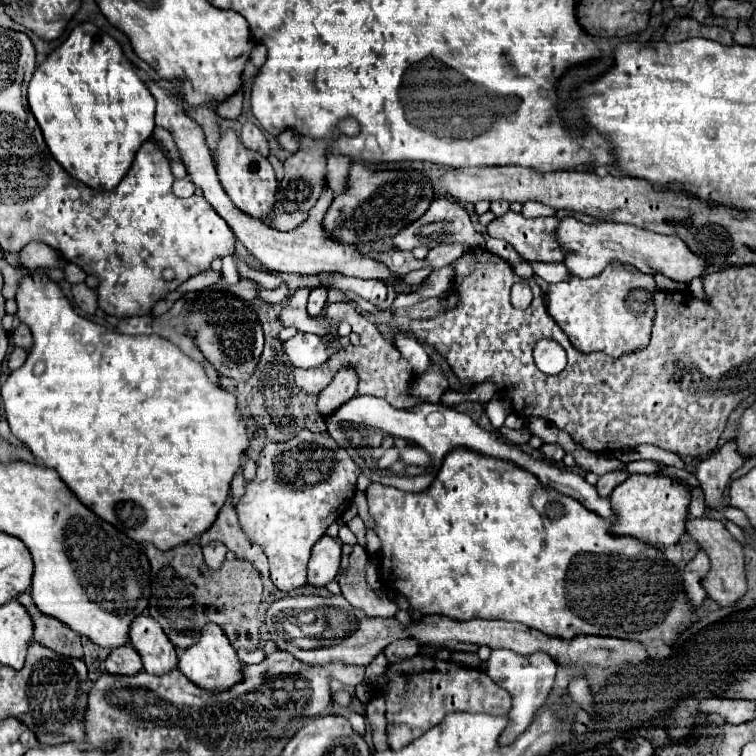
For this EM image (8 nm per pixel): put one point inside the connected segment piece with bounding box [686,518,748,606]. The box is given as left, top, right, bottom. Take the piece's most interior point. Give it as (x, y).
(726, 583)

